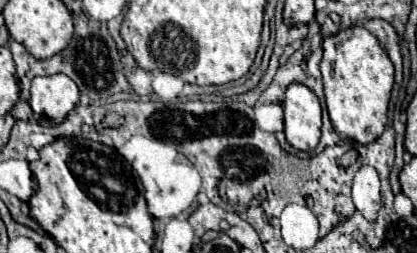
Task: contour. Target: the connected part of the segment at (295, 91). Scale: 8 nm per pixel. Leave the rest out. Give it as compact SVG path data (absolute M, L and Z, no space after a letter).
M293 82L285 92L285 136L297 150L311 150L321 136L321 102L305 84Z

